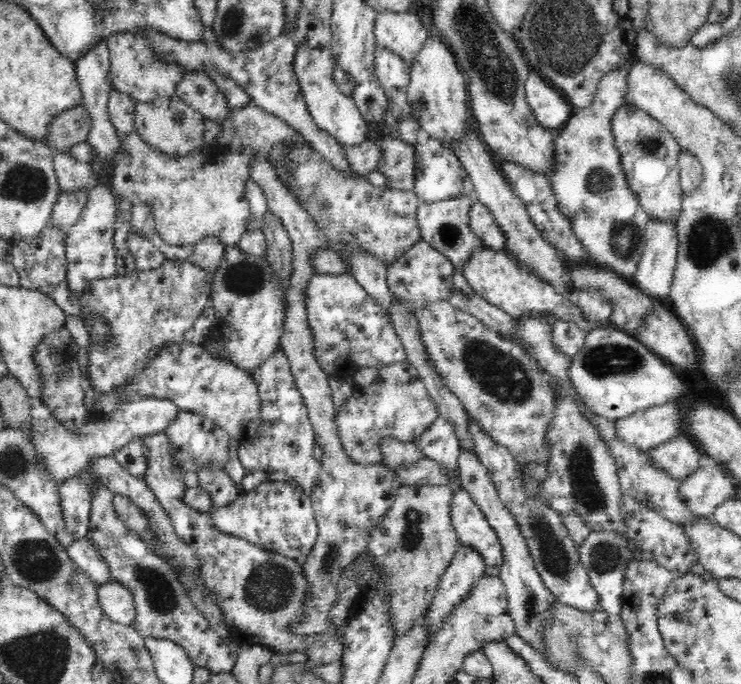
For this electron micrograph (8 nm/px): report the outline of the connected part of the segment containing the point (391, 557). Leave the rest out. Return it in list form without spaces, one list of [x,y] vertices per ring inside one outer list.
[[[402,485],[396,498],[391,504],[386,516],[378,522],[371,532],[371,539],[366,551],[373,556],[373,562],[383,568],[383,583],[377,586],[377,592],[385,594],[385,604],[389,614],[389,621],[395,638],[406,634],[412,624],[427,611],[433,601],[442,575],[452,562],[456,551],[461,546],[458,535],[452,526],[451,504],[454,496],[453,488],[448,485]]]

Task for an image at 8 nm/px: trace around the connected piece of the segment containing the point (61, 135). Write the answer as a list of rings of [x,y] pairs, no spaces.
[[[82,104],[58,113],[50,121],[47,145],[60,153],[69,153],[70,148],[88,140],[92,117]]]

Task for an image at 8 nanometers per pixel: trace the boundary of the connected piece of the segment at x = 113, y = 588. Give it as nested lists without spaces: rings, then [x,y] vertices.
[[[112,580],[97,585],[97,597],[104,614],[114,622],[125,624],[127,627],[134,622],[135,598],[119,582]]]

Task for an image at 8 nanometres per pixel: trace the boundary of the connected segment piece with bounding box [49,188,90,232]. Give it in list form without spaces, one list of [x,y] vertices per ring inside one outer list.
[[[85,188],[76,190],[76,192],[64,192],[60,194],[58,200],[54,203],[53,211],[49,224],[55,228],[63,228],[68,232],[71,226],[76,224],[80,218],[81,212],[87,205],[88,194]]]

